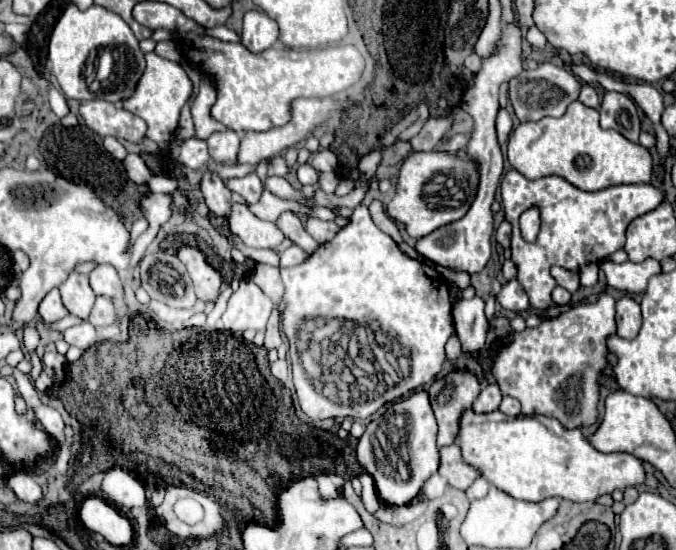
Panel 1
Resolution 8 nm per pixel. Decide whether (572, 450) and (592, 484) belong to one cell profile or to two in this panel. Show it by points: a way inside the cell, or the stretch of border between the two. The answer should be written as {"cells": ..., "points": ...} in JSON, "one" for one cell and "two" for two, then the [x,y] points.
{"cells":"one","points":[[583,466]]}

